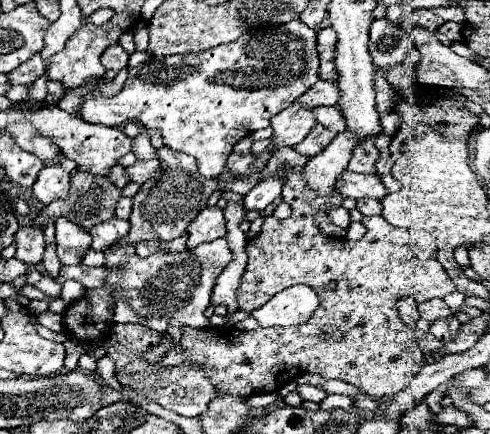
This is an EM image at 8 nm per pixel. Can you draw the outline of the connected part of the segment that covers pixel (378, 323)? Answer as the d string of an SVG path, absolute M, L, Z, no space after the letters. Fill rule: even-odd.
M281 148L275 150L263 170L263 178L267 178L283 166L289 166L283 200L291 204L293 212L287 220L265 217L261 232L245 246L249 262L237 290L237 304L239 310L251 312L261 308L281 290L295 284L307 284L321 300L313 318L303 326L257 328L251 332L239 332L235 328L229 330L229 326L207 326L207 330L183 326L179 340L183 348L183 364L203 366L207 378L217 390L217 396L273 392L295 380L299 374L309 372L327 380L333 378L355 384L371 398L393 400L413 382L413 378L419 376L423 366L439 362L449 354L466 352L455 350L454 345L440 343L430 333L403 326L395 308L397 300L415 294L427 300L437 296L445 298L455 292L455 284L437 262L435 238L429 232L395 228L383 216L371 216L367 218L367 234L359 242L327 238L321 234L313 224L315 212L319 208L329 210L331 204L341 204L343 196L333 192L323 198L307 188L303 180L303 168L307 162L309 158L297 154L293 148ZM333 280L337 284L335 290L325 292L325 284ZM327 326L343 332L343 340L323 340L321 334Z

